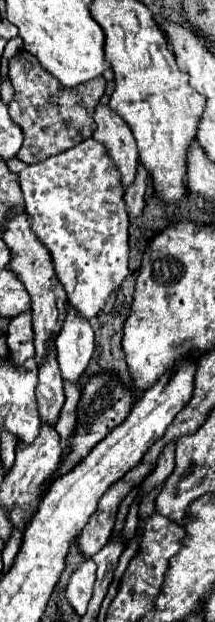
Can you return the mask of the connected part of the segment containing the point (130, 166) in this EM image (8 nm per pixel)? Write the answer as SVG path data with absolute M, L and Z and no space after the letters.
M105 104L95 108L93 118L97 124L93 138L109 150L109 156L121 172L123 186L127 188L137 172L137 144L133 142L133 132L129 130L129 124Z

